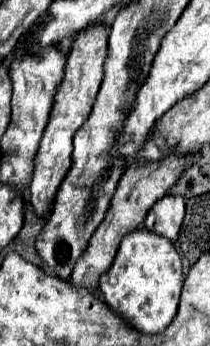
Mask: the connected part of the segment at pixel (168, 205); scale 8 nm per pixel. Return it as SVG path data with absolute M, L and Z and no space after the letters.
M165 195L149 209L149 215L145 217L145 229L169 241L177 241L183 217L185 217L185 199Z

